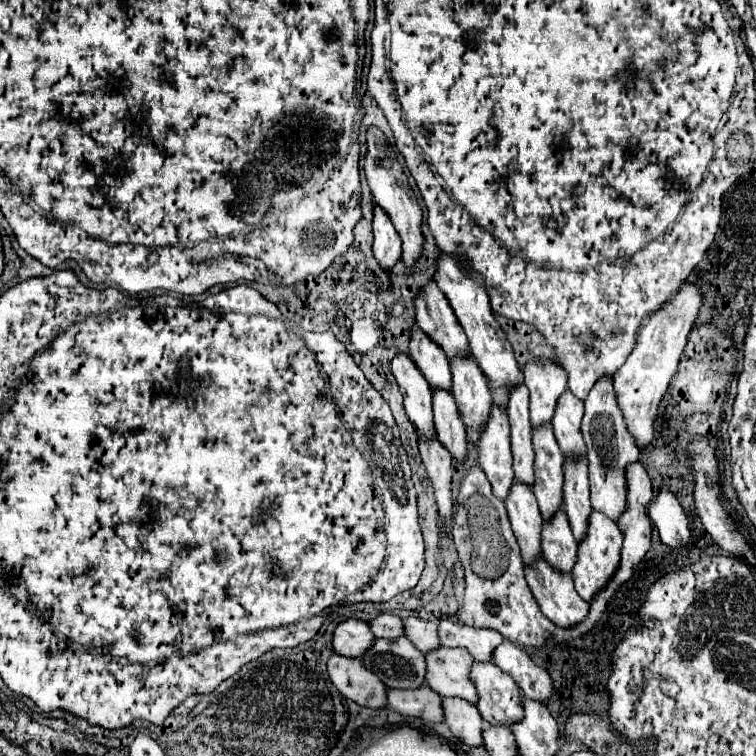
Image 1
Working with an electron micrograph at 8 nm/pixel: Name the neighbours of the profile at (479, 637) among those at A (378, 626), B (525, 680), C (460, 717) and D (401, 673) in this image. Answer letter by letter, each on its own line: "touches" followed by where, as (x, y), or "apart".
A: apart
B: touches (495, 650)
C: apart
D: apart

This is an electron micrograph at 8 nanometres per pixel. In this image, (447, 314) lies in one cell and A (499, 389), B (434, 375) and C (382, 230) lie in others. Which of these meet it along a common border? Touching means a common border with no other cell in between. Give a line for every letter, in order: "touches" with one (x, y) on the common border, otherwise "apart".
A: touches (454, 314)
B: touches (432, 339)
C: apart

